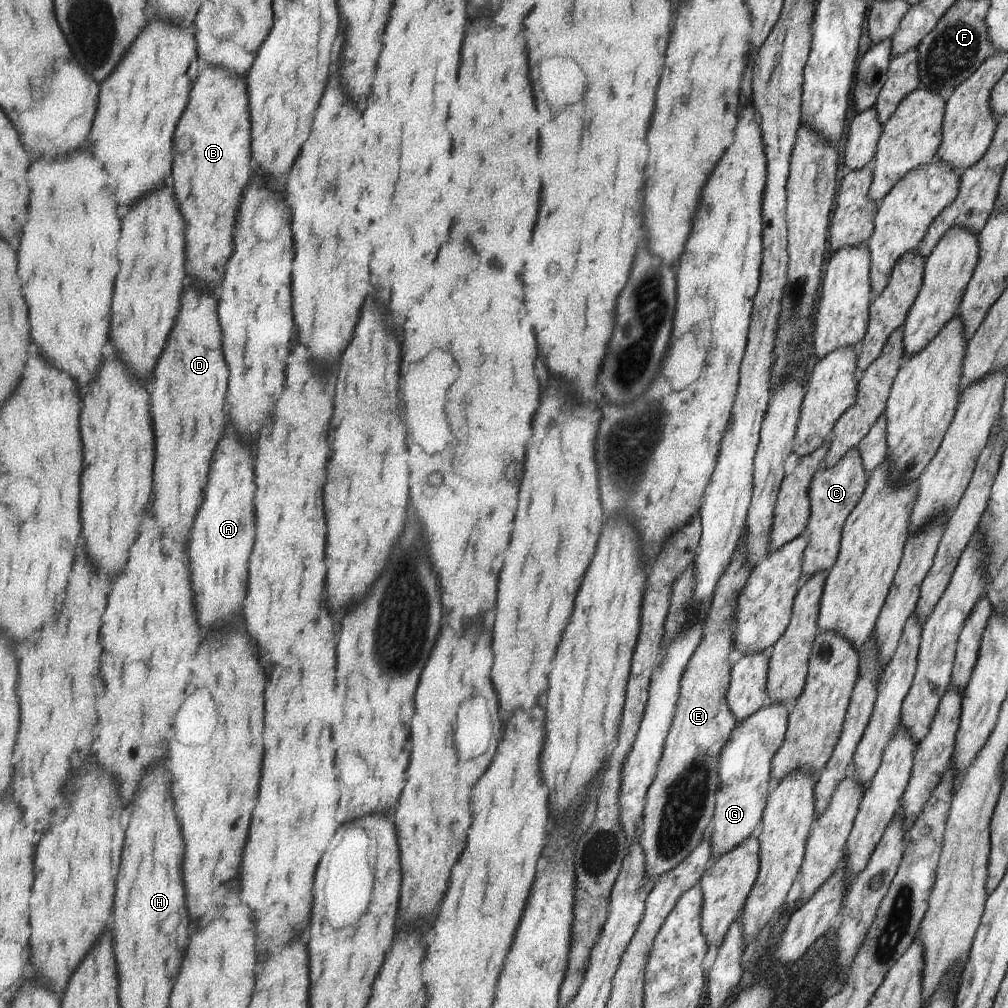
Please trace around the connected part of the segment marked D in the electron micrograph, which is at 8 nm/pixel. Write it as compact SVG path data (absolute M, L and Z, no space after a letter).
M189 284L183 292L183 308L171 332L171 340L155 368L151 394L155 434L159 436L155 508L159 508L159 524L165 528L167 544L187 540L195 514L203 504L211 458L225 432L229 376L231 372L223 356L219 302L213 292L199 290Z

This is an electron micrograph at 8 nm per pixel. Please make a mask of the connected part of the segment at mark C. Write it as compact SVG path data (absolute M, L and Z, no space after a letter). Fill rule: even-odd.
M857 447L847 451L832 467L821 466L815 472L808 489L810 512L804 531L807 547L803 552L800 565L803 578L832 568L839 551L840 531L844 521L858 504L865 486L865 472Z

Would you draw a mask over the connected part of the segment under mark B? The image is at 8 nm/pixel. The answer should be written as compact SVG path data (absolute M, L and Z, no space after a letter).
M207 66L191 90L191 104L175 132L173 184L183 216L187 216L187 274L207 286L215 286L225 274L225 264L233 254L235 214L241 194L253 176L249 120L245 78L221 66Z

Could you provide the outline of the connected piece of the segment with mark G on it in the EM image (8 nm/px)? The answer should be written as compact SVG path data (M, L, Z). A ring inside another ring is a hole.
M767 702L754 715L737 722L730 732L730 739L718 760L719 785L714 797L714 817L708 831L712 860L747 839L761 820L761 812L772 789L771 760L783 743L788 712L788 705Z

